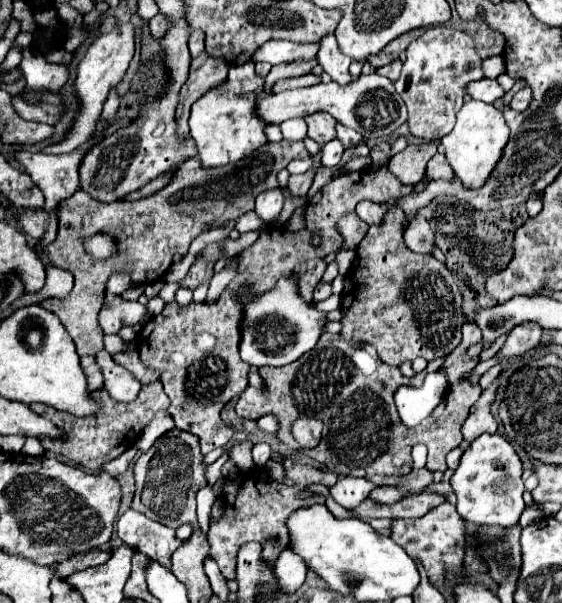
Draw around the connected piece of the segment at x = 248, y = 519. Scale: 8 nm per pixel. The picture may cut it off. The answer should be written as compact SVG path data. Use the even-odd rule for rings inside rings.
M310 464L306 466L292 466L290 470L284 470L284 476L294 480L294 486L286 486L284 482L274 480L266 470L260 466L254 466L248 472L238 472L234 478L224 482L224 514L220 518L210 518L210 530L208 530L208 542L210 552L206 558L214 560L220 566L220 572L226 580L236 580L236 554L238 548L244 542L260 542L262 544L262 558L265 562L273 565L282 550L290 544L288 534L288 518L292 512L300 508L310 508L314 504L324 504L326 498L322 494L314 494L306 500L298 498L300 492L306 492L310 484L322 484L326 488L332 488L338 480L338 474L324 472L320 468L314 468Z

